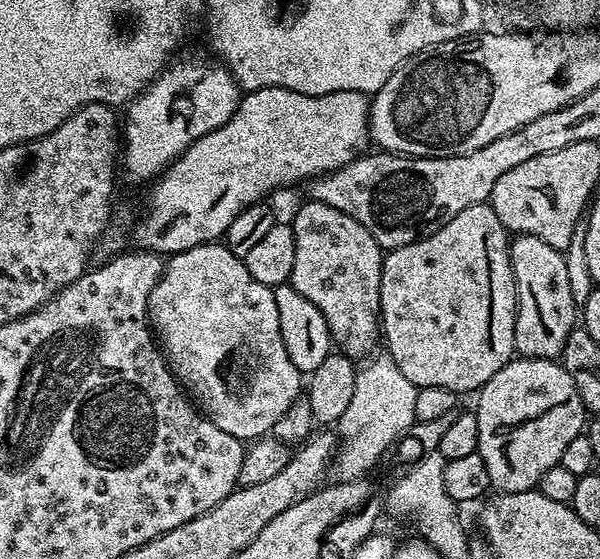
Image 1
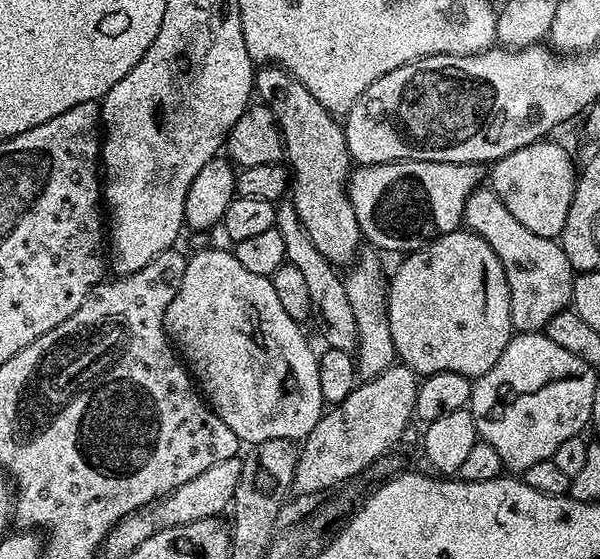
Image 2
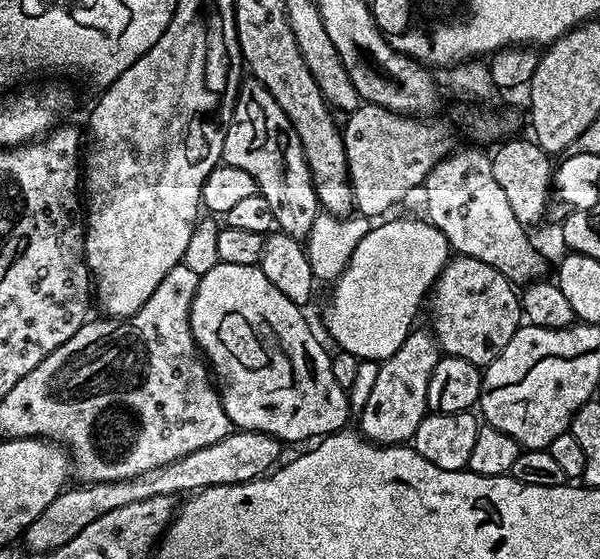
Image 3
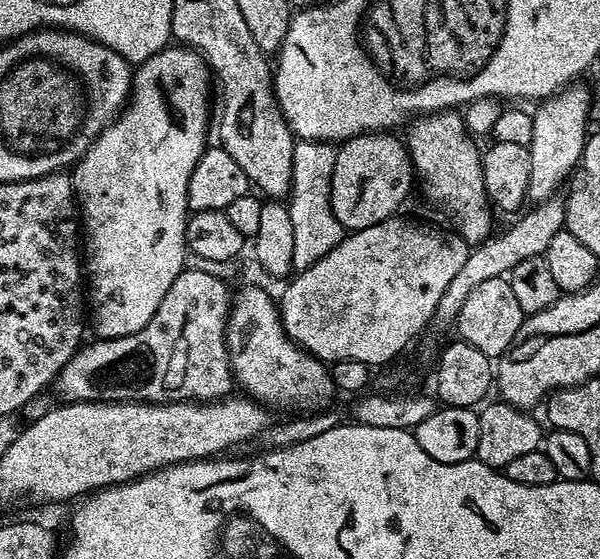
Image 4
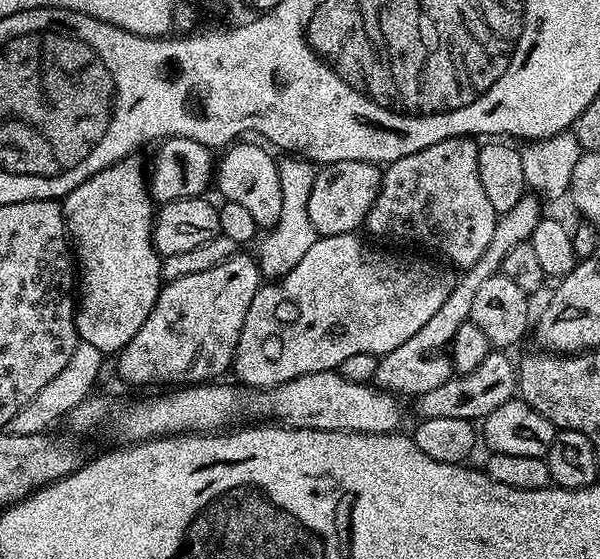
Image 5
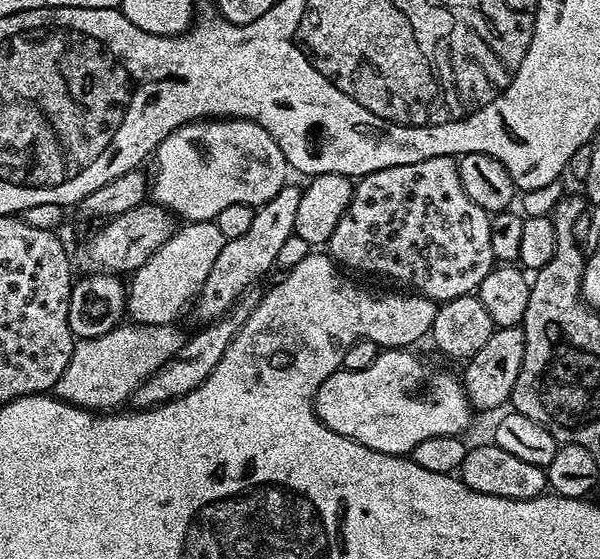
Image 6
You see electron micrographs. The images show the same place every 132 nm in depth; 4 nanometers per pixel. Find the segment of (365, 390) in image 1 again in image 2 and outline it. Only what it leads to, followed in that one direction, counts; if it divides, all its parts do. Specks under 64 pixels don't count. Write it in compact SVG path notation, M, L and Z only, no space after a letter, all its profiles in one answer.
M379 251L366 252L363 253L364 261L362 256L359 263L351 269L353 272L344 276L344 285L346 294L350 297L350 306L354 306L354 322L358 322L359 345L354 354L358 363L358 372L361 377L371 378L392 367L397 363L398 357L394 350L394 338L390 338L388 321L390 272L389 269L384 269L385 257Z

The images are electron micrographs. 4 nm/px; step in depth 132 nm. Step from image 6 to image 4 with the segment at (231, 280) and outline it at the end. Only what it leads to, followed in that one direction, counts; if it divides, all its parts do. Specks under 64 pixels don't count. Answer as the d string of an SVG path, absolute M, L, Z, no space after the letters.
M191 266L185 267L184 271L178 274L178 278L174 278L174 286L170 286L170 290L166 290L166 298L162 298L162 303L158 305L154 318L150 318L150 322L146 322L146 326L142 326L142 330L113 340L96 338L93 339L93 344L85 343L77 348L75 354L70 358L70 362L66 362L64 369L56 375L54 388L57 388L64 395L63 399L68 402L107 400L109 402L139 402L142 404L174 404L177 400L194 400L197 402L223 400L234 388L234 373L232 364L228 361L228 343L224 340L224 329L228 327L228 310L230 307L230 291L228 292L228 288L224 284L227 283L221 277L206 274Z

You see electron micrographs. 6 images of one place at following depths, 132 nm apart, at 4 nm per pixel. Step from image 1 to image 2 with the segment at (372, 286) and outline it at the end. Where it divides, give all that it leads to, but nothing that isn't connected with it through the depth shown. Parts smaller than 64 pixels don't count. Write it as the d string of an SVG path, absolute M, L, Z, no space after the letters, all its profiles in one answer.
M261 67L254 76L254 92L276 115L287 155L296 156L290 200L296 205L306 232L310 234L314 246L318 246L320 253L332 264L351 265L361 251L362 237L354 206L348 197L347 187L354 161L346 142L344 124L336 121L339 119L328 112L326 106L322 106L322 102L318 102L318 98L314 98L314 94L310 94L310 90L302 86L294 74L282 67Z

